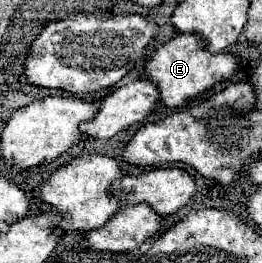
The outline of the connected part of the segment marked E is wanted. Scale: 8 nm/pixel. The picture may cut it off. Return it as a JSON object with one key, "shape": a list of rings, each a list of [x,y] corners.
{"shape":[[[176,33],[170,41],[158,45],[152,55],[144,63],[146,77],[158,87],[160,93],[160,103],[168,109],[184,105],[192,95],[198,95],[212,85],[220,83],[222,79],[228,79],[238,67],[238,59],[230,53],[210,53],[202,39],[196,35],[186,35],[186,33]]]}

